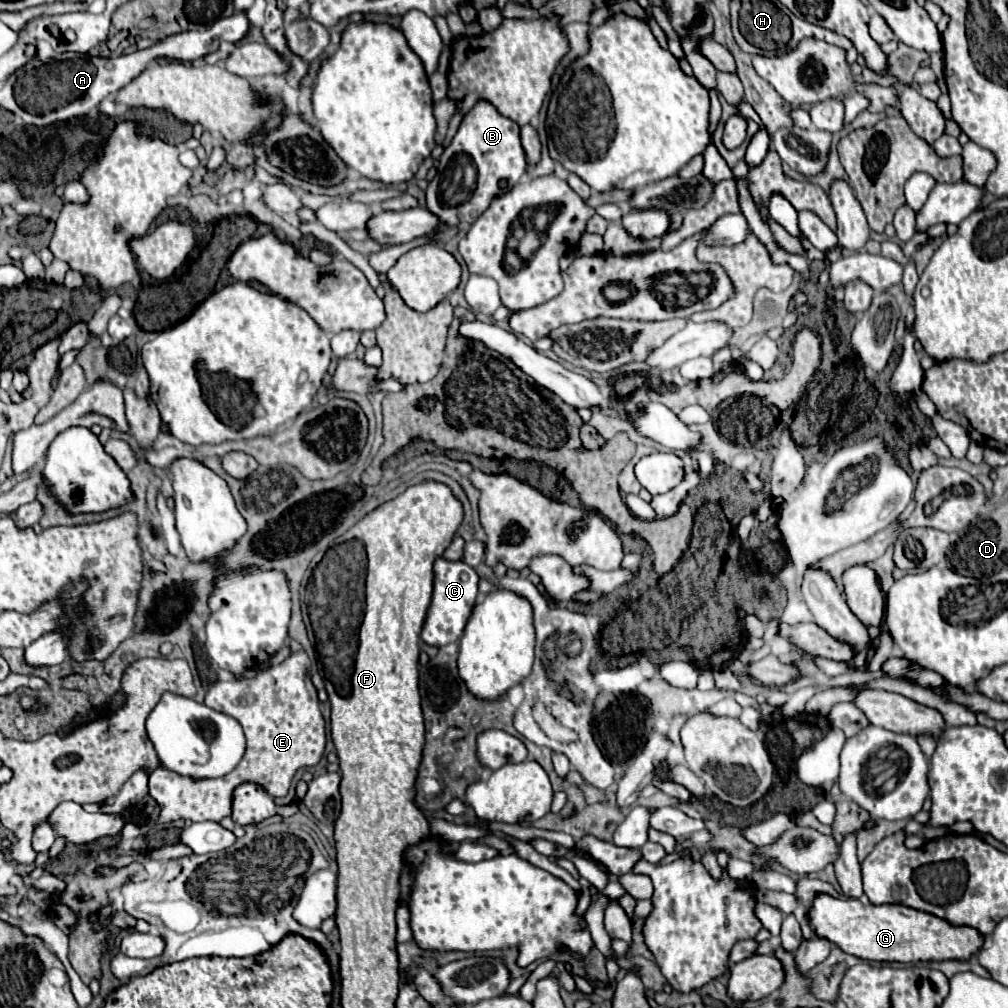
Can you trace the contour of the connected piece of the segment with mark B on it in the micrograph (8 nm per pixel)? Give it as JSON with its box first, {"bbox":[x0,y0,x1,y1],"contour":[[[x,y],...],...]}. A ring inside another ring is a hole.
{"bbox":[425,100,527,226],"contour":[[[481,100],[463,118],[451,144],[443,150],[437,176],[435,180],[429,182],[425,190],[427,194],[425,208],[431,214],[435,214],[443,224],[449,226],[459,226],[465,222],[471,224],[475,222],[475,218],[479,218],[479,214],[483,214],[483,210],[487,210],[495,196],[505,194],[517,184],[525,168],[527,160],[519,138],[519,126],[513,120],[501,116],[495,110],[495,106]],[[467,168],[475,170],[473,184],[465,184]]]}

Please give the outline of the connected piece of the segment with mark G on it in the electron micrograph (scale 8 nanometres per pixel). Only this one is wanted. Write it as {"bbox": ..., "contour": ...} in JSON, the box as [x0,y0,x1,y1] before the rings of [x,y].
{"bbox":[811,894,985,962],"contour":[[[819,894],[813,900],[811,924],[817,934],[837,944],[843,952],[871,962],[941,962],[969,960],[983,948],[985,936],[971,926],[953,926],[929,912],[901,904],[875,906],[863,900],[839,900]]]}

